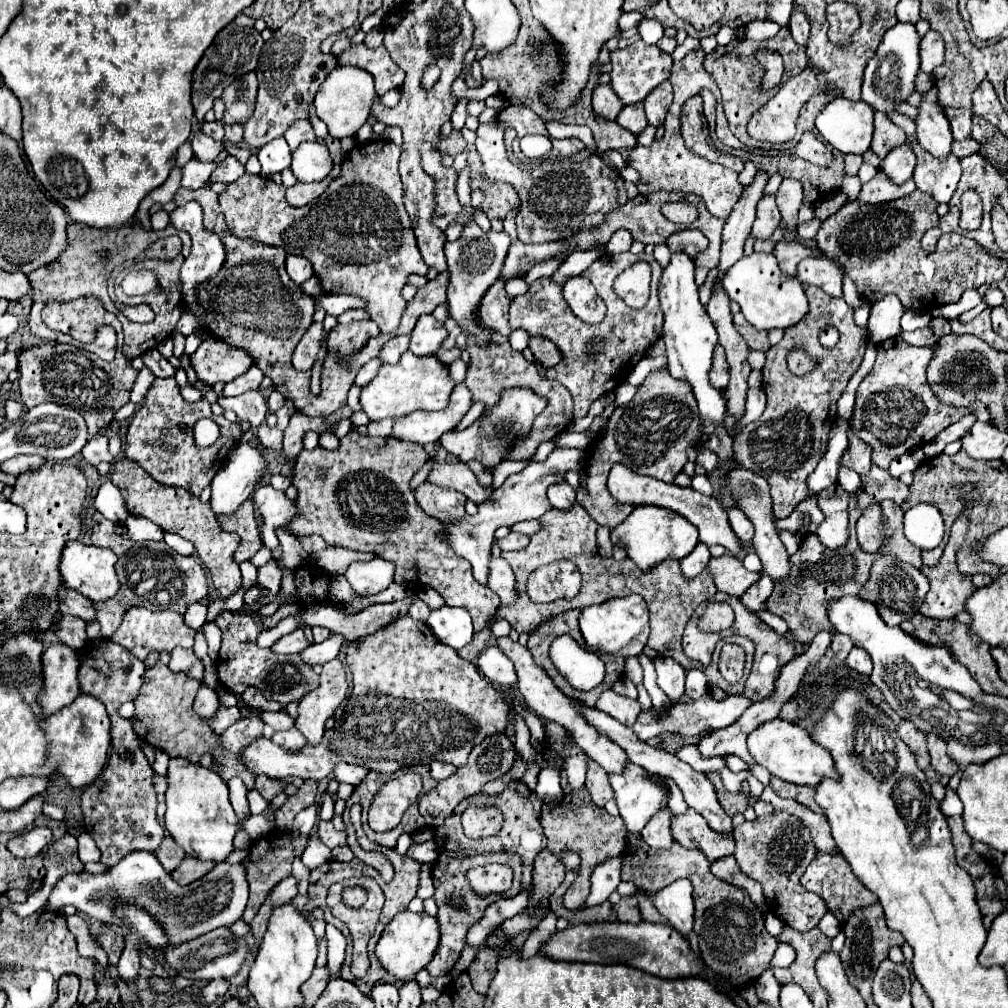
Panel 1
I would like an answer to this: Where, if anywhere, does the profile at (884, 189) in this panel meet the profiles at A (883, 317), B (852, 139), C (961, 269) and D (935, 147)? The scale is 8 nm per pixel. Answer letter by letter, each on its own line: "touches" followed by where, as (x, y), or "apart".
A: apart
B: apart
C: touches (886, 201)
D: apart

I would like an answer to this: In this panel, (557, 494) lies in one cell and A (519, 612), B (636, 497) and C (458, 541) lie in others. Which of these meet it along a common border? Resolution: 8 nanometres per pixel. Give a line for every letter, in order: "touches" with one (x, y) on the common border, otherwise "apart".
A: touches (564, 509)
B: apart
C: touches (547, 490)

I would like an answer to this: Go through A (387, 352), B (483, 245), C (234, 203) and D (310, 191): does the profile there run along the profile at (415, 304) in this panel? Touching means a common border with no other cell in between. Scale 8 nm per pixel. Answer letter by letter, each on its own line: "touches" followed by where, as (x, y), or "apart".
A: touches (403, 334)
B: touches (447, 285)
C: touches (400, 317)
D: apart

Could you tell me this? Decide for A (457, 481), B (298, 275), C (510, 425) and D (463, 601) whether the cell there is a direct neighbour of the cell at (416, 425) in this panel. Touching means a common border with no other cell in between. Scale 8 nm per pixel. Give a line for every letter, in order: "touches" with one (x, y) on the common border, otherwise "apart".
A: apart
B: apart
C: touches (443, 433)
D: touches (405, 441)

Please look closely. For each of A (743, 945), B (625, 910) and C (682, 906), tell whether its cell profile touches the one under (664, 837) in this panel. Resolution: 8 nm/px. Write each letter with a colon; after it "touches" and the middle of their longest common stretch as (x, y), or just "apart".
A: touches (654, 847)
B: apart
C: apart

